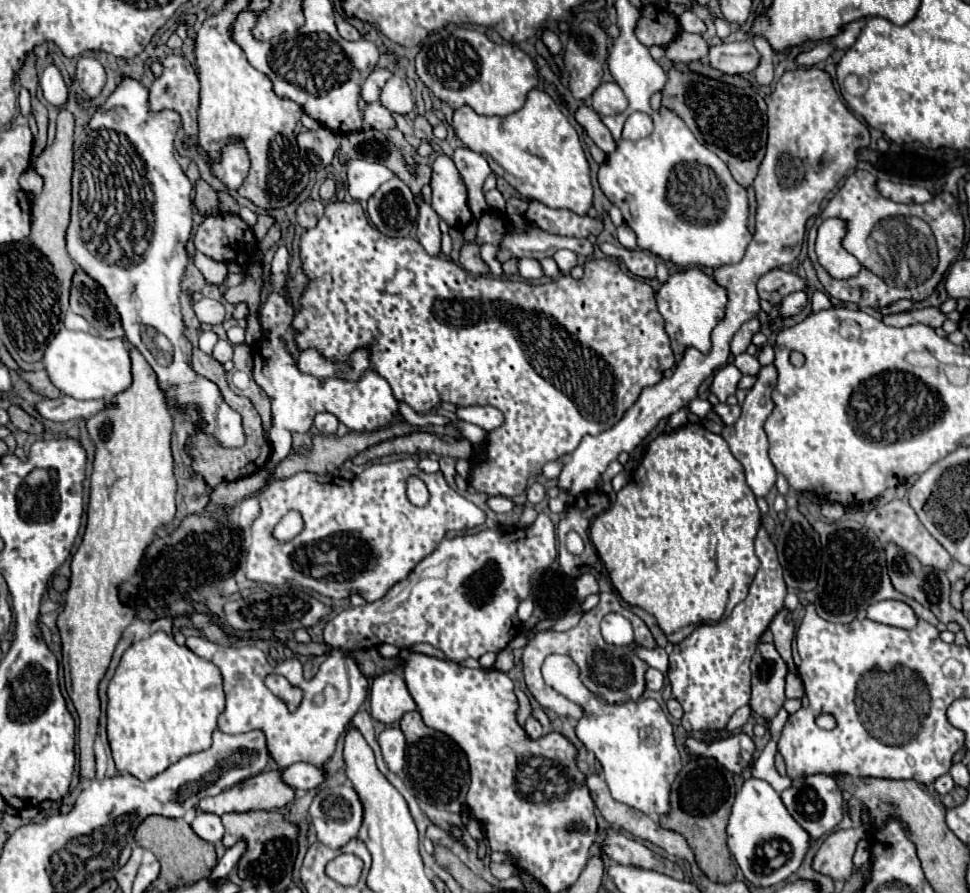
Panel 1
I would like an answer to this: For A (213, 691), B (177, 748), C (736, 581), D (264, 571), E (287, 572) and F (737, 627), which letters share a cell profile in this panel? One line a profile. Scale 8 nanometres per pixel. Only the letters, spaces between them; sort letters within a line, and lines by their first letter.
A B
C
D E
F

